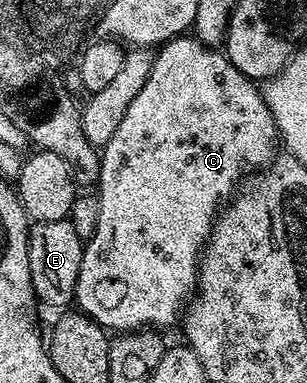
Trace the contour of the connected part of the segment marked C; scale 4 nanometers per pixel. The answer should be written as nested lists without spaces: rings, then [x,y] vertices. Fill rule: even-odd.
[[[192,34],[175,36],[168,43],[159,45],[158,51],[152,58],[150,78],[146,78],[146,84],[142,86],[142,90],[138,90],[134,102],[130,102],[122,122],[118,122],[118,130],[114,130],[114,138],[110,138],[110,142],[106,142],[100,152],[98,226],[94,226],[94,234],[84,245],[82,266],[78,270],[76,283],[75,307],[112,334],[148,329],[165,330],[164,328],[170,327],[175,320],[177,323],[182,309],[189,303],[190,297],[198,287],[200,261],[204,245],[212,235],[212,225],[216,223],[222,208],[220,199],[223,196],[231,197],[237,191],[241,183],[240,175],[247,168],[259,169],[261,166],[271,165],[278,155],[276,144],[278,148],[276,122],[272,117],[270,106],[266,106],[263,91],[258,87],[257,81],[251,80],[249,76],[242,74],[242,70],[238,70],[238,66],[231,64],[223,51],[202,43]]]

